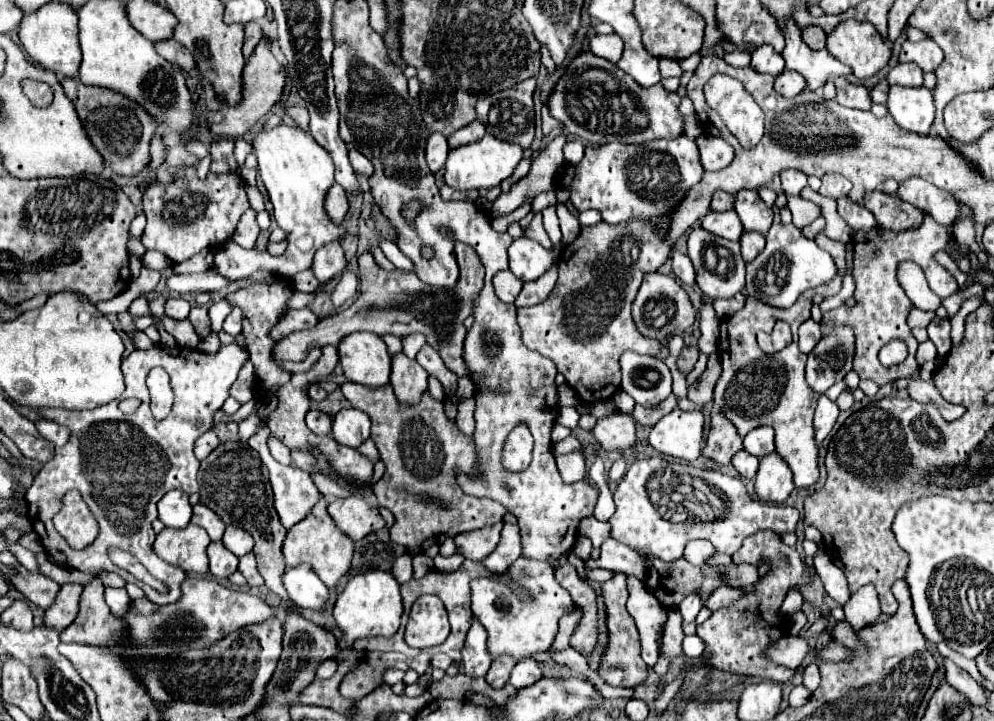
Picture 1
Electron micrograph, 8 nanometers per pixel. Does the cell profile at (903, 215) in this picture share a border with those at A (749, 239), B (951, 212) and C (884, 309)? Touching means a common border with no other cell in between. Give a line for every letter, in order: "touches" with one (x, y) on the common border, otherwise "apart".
A: apart
B: touches (909, 202)
C: touches (900, 230)

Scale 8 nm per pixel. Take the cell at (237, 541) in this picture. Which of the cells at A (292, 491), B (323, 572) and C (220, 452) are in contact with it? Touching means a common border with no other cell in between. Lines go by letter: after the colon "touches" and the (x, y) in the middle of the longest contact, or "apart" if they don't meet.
A: apart
B: apart
C: touches (246, 531)

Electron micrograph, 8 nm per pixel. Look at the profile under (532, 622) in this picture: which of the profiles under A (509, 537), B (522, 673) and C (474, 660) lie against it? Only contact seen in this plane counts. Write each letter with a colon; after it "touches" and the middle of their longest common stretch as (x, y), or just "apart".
A: touches (509, 567)
B: touches (523, 659)
C: touches (486, 636)

